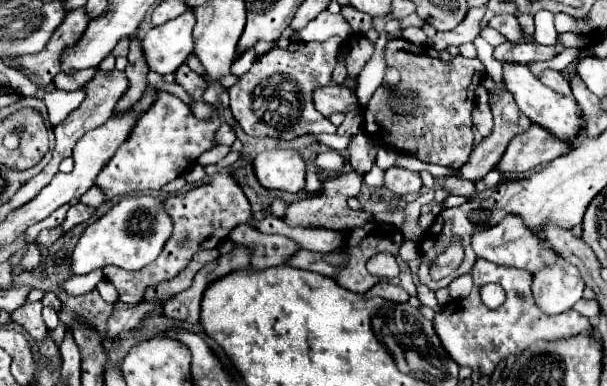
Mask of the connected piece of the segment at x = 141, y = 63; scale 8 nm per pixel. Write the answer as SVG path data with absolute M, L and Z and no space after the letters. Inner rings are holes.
M132 33L132 37L130 37L128 67L126 67L124 73L130 81L130 89L118 101L116 113L120 113L120 109L128 109L128 105L132 105L132 101L136 101L136 97L140 97L140 93L144 93L144 89L148 87L148 81L146 81L148 65L146 65L146 57L144 57L144 51L142 51L142 41L138 39L138 33Z

